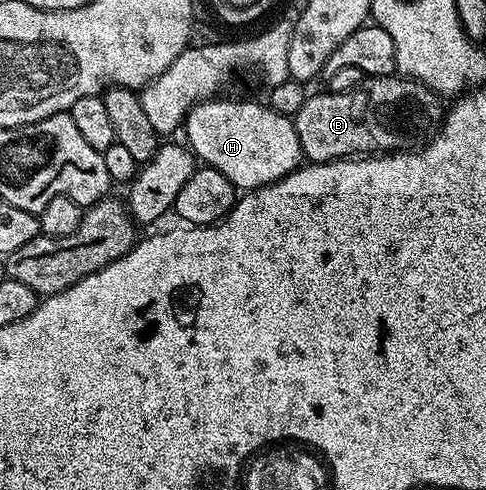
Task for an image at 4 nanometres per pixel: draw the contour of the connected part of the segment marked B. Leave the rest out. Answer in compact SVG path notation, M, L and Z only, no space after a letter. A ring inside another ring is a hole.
M403 76L365 77L350 92L323 92L305 97L294 116L300 153L309 163L335 162L338 158L375 156L392 152L404 142L404 134L423 139L442 121L441 99L428 86Z

